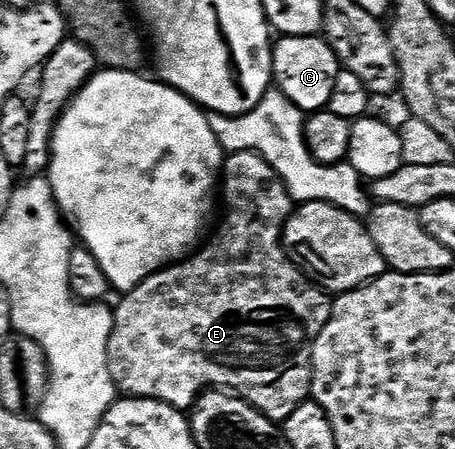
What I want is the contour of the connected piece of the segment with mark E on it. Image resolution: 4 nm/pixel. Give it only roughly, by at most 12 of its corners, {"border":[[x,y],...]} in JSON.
{"border":[[224,159],[215,237],[114,305],[109,374],[180,410],[311,395],[333,300],[293,201]]}

